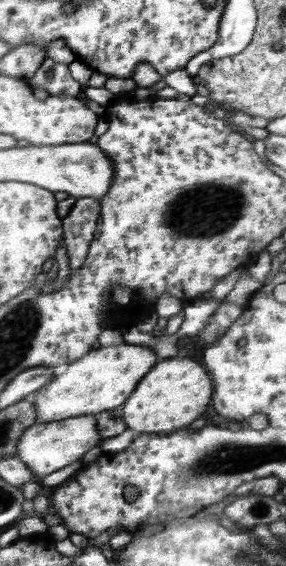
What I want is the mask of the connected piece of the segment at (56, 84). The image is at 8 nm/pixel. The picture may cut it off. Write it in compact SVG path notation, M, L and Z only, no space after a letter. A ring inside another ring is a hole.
M46 57L42 66L30 79L34 88L44 89L49 95L80 95L80 89L84 89L77 80L74 80L68 63L56 63Z

